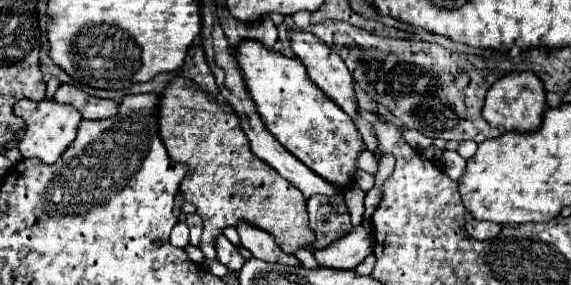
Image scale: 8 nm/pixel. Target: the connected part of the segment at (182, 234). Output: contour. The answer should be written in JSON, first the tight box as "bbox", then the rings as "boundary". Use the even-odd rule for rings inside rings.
{"bbox":[170,222,188,248],"boundary":[[[178,222],[178,224],[172,228],[170,244],[172,244],[172,246],[178,246],[178,248],[186,248],[186,246],[188,246],[188,226],[186,226],[184,222]]]}

